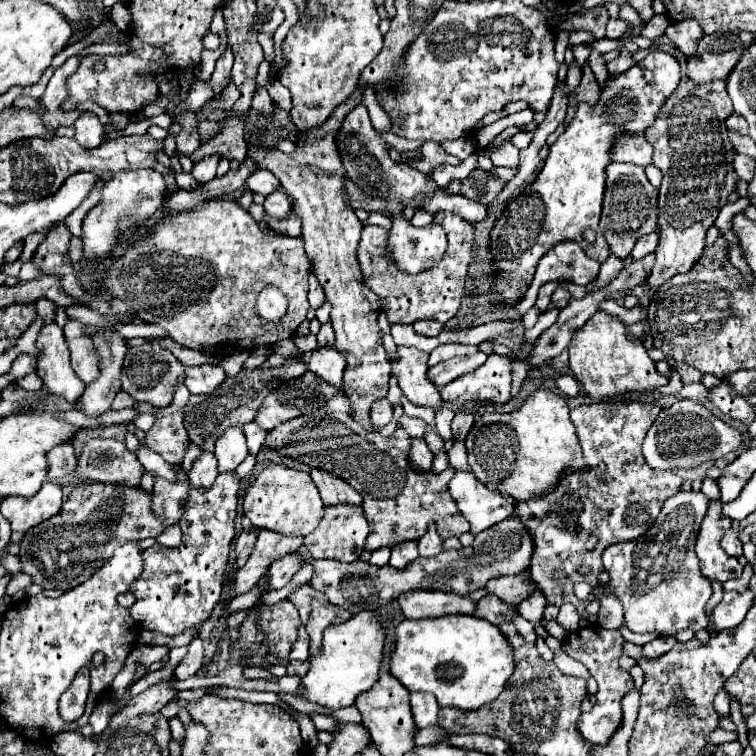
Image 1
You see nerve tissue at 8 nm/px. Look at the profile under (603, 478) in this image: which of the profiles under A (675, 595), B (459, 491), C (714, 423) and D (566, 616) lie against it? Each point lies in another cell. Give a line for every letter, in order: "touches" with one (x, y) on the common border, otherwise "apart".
A: touches (639, 536)
B: touches (513, 509)
C: touches (644, 457)
D: touches (573, 605)

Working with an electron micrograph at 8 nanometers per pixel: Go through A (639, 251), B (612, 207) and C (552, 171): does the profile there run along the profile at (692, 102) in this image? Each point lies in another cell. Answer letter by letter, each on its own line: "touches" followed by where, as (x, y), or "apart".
A: touches (657, 242)
B: touches (657, 210)
C: touches (665, 99)

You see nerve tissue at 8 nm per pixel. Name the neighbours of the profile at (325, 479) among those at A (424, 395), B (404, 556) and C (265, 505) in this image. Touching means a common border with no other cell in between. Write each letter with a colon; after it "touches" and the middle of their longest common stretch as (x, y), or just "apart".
A: apart
B: apart
C: touches (317, 489)

